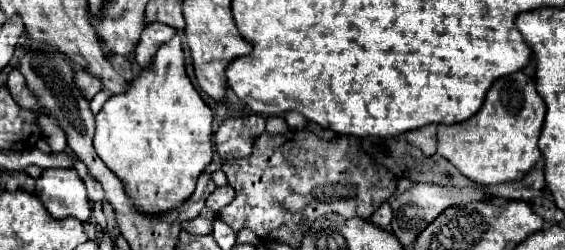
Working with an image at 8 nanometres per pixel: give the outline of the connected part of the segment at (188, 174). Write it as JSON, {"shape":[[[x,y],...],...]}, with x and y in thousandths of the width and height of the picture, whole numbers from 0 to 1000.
{"shape":[[[317,144],[281,184],[267,256],[250,272],[250,288],[225,328],[221,368],[193,384],[172,456],[172,528],[168,528],[168,608],[179,640],[200,672],[200,688],[221,728],[221,752],[250,848],[296,848],[299,832],[317,824],[331,800],[342,760],[352,696],[373,656],[377,632],[377,440],[359,408],[345,344],[327,296],[324,192]]]}

